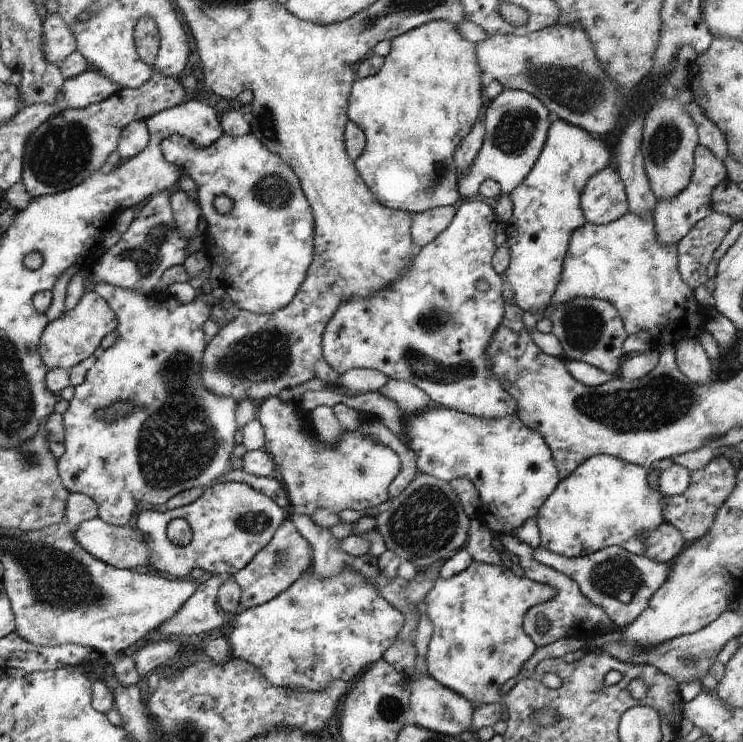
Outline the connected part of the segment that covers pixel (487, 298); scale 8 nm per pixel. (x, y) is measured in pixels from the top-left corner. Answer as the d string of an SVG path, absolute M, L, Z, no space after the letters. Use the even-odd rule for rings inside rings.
M480 200L461 201L458 204L456 214L450 223L430 244L418 248L416 256L413 258L409 269L405 275L395 283L391 283L388 288L382 291L375 291L373 295L358 296L350 299L349 301L339 304L338 310L334 316L328 321L325 326L325 331L322 335L322 352L324 360L342 376L350 369L372 369L379 370L385 374L389 379L396 379L407 383L412 383L417 386L422 392L425 392L432 401L440 406L448 407L454 410L465 412L477 417L485 419L499 419L516 414L517 402L504 390L501 382L495 377L495 374L489 369L489 359L485 356L486 347L489 345L489 340L493 336L493 332L498 328L498 325L503 319L503 312L505 307L505 298L503 291L507 289L507 284L504 277L499 275L494 267L491 265L495 250L497 247L494 245L495 233L502 229L499 219L495 213L495 209L490 205ZM484 280L488 282L488 290L485 292L476 288L476 282Z

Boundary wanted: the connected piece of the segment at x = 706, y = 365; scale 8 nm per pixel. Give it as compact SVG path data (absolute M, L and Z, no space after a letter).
M690 336L675 344L675 361L682 374L696 384L708 384L715 379L707 352Z

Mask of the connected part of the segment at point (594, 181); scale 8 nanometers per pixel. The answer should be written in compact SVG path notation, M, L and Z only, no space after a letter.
M612 167L589 178L582 190L581 207L587 222L595 225L614 222L629 212L624 183Z

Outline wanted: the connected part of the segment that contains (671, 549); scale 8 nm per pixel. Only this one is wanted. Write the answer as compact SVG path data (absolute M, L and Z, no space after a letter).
M664 522L656 530L644 536L645 554L643 556L657 563L672 564L686 547L682 533L670 523Z

